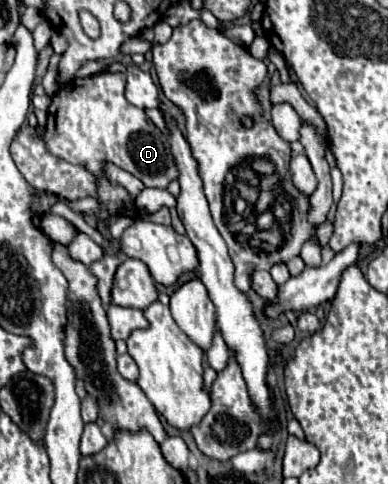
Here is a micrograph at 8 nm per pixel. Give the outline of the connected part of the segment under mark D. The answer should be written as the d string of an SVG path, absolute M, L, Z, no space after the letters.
M98 73L86 79L72 79L66 83L66 87L62 85L48 107L50 117L44 135L46 151L68 163L86 167L86 171L96 177L96 199L100 203L98 219L102 221L120 217L126 211L126 203L136 205L124 187L106 179L106 163L114 163L116 167L132 173L144 183L144 187L166 189L172 181L178 179L178 167L174 163L168 139L142 109L126 101L124 91L124 73Z

